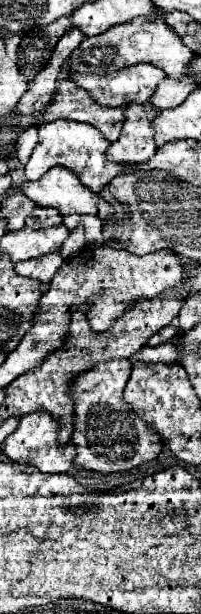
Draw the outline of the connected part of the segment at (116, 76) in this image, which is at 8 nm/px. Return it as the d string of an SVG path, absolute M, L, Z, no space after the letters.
M135 64L105 76L71 72L67 78L71 78L77 86L87 90L89 96L101 106L117 108L129 102L149 102L151 94L157 88L157 82L167 76L161 68L153 64Z

